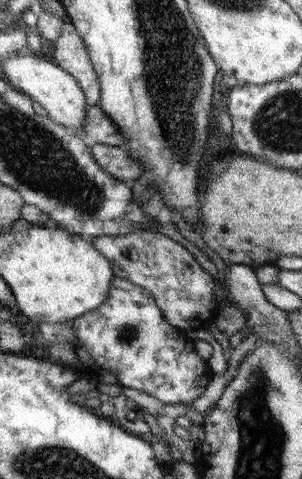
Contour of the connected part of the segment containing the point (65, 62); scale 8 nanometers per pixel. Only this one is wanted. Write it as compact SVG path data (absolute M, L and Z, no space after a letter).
M64 23L60 36L52 44L53 60L72 75L83 87L87 107L100 98L100 81L91 63L87 48L71 23Z

